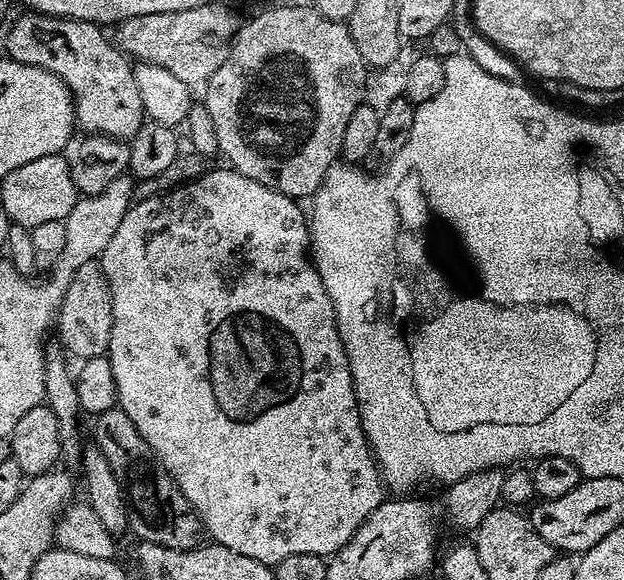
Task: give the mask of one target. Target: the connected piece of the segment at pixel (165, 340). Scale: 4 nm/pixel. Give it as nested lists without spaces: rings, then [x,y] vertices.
[[[207,169],[209,178],[202,178],[202,182],[198,182],[198,186],[186,186],[186,190],[182,190],[182,194],[170,194],[170,198],[158,198],[158,202],[146,202],[146,206],[138,206],[138,210],[134,210],[134,214],[130,214],[130,218],[126,218],[126,222],[122,222],[122,230],[118,230],[118,234],[113,234],[112,240],[108,240],[108,248],[104,248],[100,265],[112,292],[112,340],[108,357],[112,364],[112,374],[116,376],[117,405],[124,412],[128,412],[128,420],[132,420],[132,424],[136,424],[136,432],[140,432],[140,436],[152,451],[153,457],[173,476],[180,492],[192,504],[192,508],[201,518],[205,533],[209,537],[211,534],[214,537],[211,539],[217,545],[232,548],[232,552],[240,552],[240,556],[252,556],[252,560],[260,560],[267,564],[277,564],[280,560],[284,560],[284,556],[296,556],[296,552],[333,556],[345,548],[356,531],[370,519],[372,512],[376,512],[376,508],[384,501],[382,471],[378,469],[378,461],[374,458],[374,452],[370,449],[370,442],[366,439],[366,433],[362,427],[348,356],[342,343],[342,337],[338,334],[338,317],[334,314],[334,305],[320,280],[318,269],[314,267],[311,255],[308,253],[307,215],[304,210],[302,214],[301,208],[298,207],[301,205],[295,199],[284,196],[280,192],[244,176],[238,170],[225,169]]]

